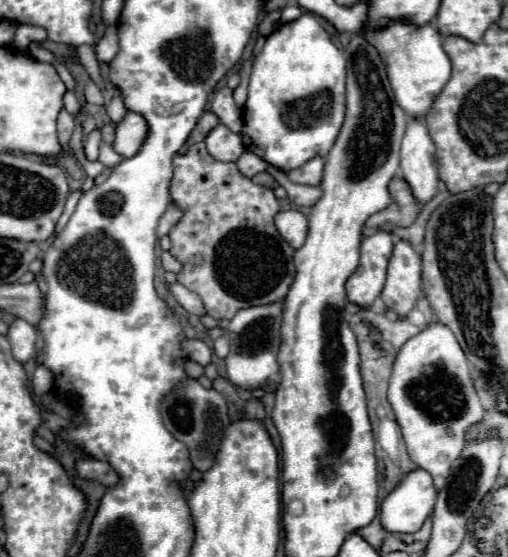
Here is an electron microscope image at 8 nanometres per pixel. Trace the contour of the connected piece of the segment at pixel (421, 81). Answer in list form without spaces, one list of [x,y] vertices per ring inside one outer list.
[[[389,24],[383,30],[367,30],[365,38],[379,50],[379,56],[387,64],[387,74],[395,92],[397,104],[407,116],[425,118],[443,86],[451,76],[451,62],[443,52],[443,36],[433,24],[413,26],[413,24]]]

